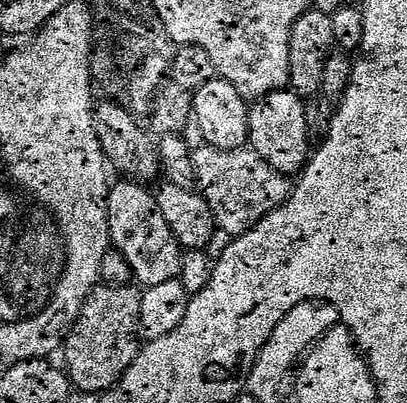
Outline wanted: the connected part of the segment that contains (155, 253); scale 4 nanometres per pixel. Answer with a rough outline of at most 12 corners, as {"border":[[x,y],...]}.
{"border":[[137,179],[109,186],[109,244],[142,286],[167,283],[181,254]]}

